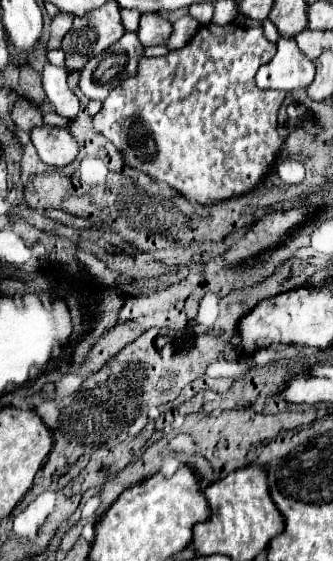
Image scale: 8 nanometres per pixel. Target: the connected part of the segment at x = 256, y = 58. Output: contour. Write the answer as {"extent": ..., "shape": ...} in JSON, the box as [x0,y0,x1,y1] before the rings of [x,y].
{"extent":[92,24,284,204],"shape":[[[206,24],[206,26],[202,26],[198,30],[196,36],[192,36],[192,40],[186,46],[182,46],[178,50],[172,50],[168,56],[142,58],[142,62],[138,66],[138,74],[132,76],[132,78],[126,78],[126,82],[122,82],[114,90],[110,90],[110,94],[104,100],[100,112],[92,118],[94,128],[102,136],[106,136],[120,150],[120,154],[124,156],[124,162],[130,168],[148,174],[156,182],[168,184],[170,188],[174,188],[176,192],[180,192],[182,196],[186,196],[190,202],[196,202],[196,204],[214,204],[214,202],[230,200],[234,196],[242,196],[242,194],[254,190],[262,182],[262,178],[272,170],[272,166],[274,166],[274,162],[276,162],[276,158],[280,154],[280,146],[284,142],[284,138],[278,134],[278,110],[282,106],[284,94],[276,92],[276,90],[260,90],[254,84],[256,70],[262,64],[266,64],[268,60],[272,60],[274,54],[276,54],[276,44],[272,44],[272,42],[266,40],[266,36],[262,32],[262,26],[242,28],[242,26],[236,26],[236,24],[226,24],[226,26]]]}

